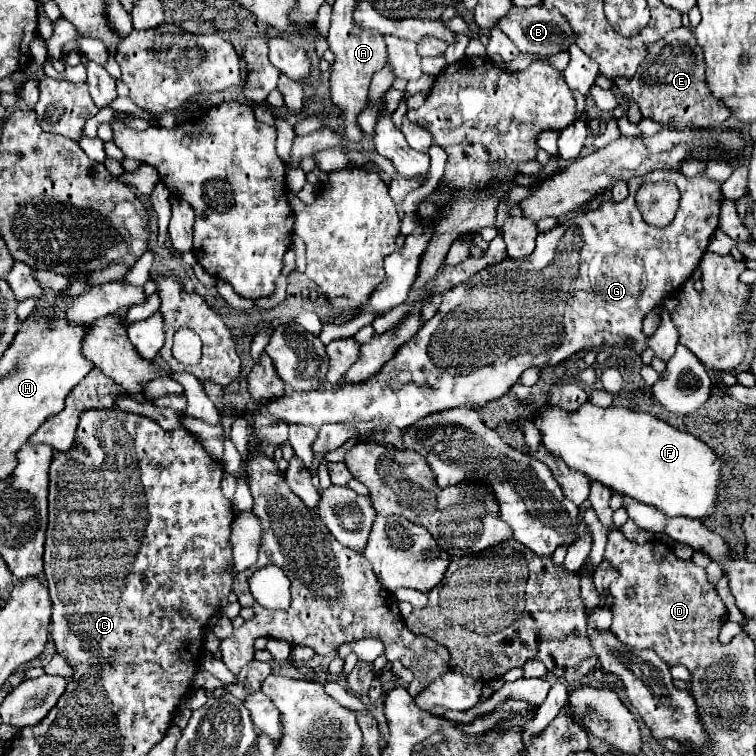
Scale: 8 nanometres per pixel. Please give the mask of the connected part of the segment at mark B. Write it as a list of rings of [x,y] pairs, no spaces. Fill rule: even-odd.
[[[542,5],[530,7],[530,9],[518,9],[514,7],[504,19],[502,25],[498,25],[518,47],[520,53],[530,53],[530,55],[554,55],[560,51],[568,51],[572,43],[576,43],[576,35],[568,23],[568,19],[562,13],[544,9]]]

